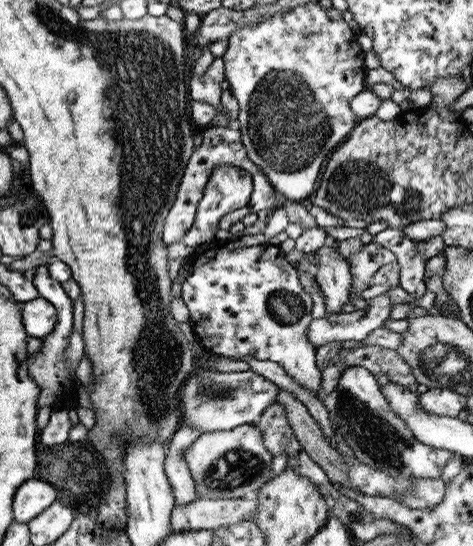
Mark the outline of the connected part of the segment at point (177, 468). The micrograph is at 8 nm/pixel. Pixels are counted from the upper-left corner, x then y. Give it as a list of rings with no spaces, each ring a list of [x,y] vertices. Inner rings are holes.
[[[183,425],[167,445],[164,467],[174,492],[174,507],[185,505],[198,498],[195,480],[184,458],[184,451],[202,434],[199,429]]]

